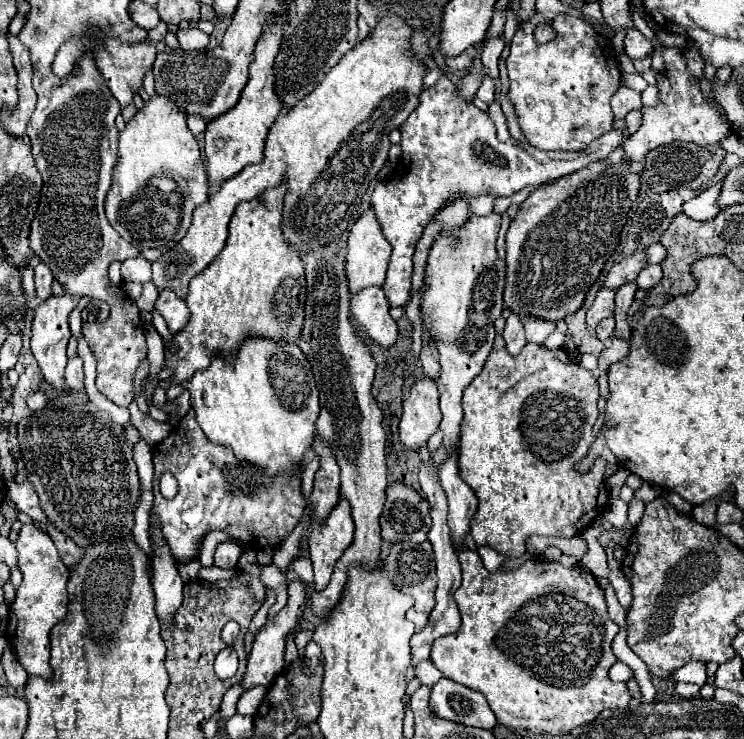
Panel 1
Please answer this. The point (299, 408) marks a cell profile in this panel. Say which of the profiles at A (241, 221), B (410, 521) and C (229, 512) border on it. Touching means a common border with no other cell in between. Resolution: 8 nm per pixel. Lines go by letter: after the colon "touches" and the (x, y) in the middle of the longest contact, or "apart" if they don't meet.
A: touches (263, 337)
B: apart
C: touches (235, 454)

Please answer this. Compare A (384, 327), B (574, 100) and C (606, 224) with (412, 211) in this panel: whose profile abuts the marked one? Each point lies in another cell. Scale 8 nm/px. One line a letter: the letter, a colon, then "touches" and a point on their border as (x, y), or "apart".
A: touches (385, 296)
B: touches (567, 150)
C: touches (572, 173)

